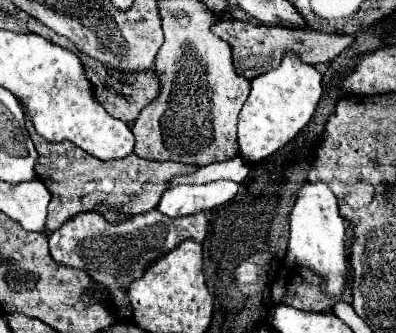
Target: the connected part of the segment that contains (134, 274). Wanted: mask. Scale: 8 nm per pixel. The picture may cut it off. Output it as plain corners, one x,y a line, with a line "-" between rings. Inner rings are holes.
152,209
148,213
134,215
132,219
120,225
104,221
104,217
96,213
78,213
70,217
66,223
62,223
62,227
58,227
56,231
48,231
48,241
50,241
50,255
54,257
56,263
72,265
82,271
92,271
92,279
110,287
122,317
128,317
130,307
124,295
126,285
132,279
138,279
156,257
168,253
182,239
202,241
206,235
206,227
208,219
204,213
170,219
158,209

